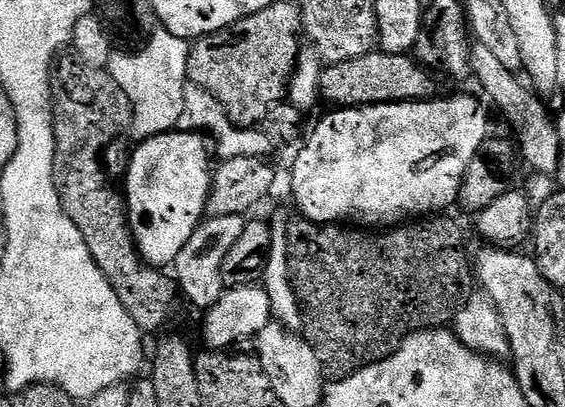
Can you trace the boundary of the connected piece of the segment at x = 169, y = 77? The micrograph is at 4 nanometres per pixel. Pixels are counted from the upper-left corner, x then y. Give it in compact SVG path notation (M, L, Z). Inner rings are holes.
M160 27L143 48L133 52L136 53L133 57L127 57L119 51L112 53L107 70L112 74L114 83L118 83L118 87L124 92L125 102L130 106L130 129L132 125L133 131L138 135L137 138L157 137L159 133L169 132L175 126L172 124L175 123L176 117L178 121L178 114L184 104L184 87L188 81L189 48L189 42L183 41L178 35L170 35L170 31Z

